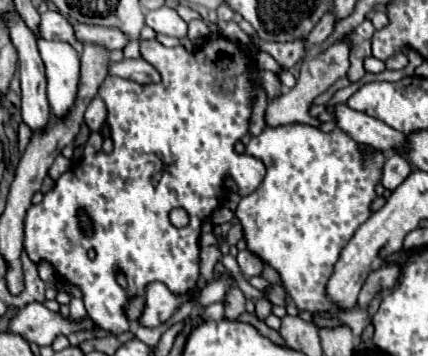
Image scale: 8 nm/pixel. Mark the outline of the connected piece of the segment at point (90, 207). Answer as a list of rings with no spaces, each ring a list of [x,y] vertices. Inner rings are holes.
[[[212,37],[204,41],[198,49],[188,51],[182,45],[164,47],[156,39],[140,41],[142,59],[158,69],[164,75],[164,83],[134,83],[120,77],[106,77],[102,87],[98,89],[100,99],[108,109],[108,127],[114,143],[112,153],[102,152],[103,137],[99,133],[91,133],[84,147],[82,161],[72,171],[66,171],[50,189],[42,203],[32,205],[24,219],[24,249],[32,263],[46,261],[56,273],[72,285],[82,287],[84,305],[88,315],[104,329],[114,335],[128,331],[128,319],[124,315],[124,305],[130,295],[142,295],[144,287],[150,281],[162,281],[174,295],[186,295],[196,287],[198,269],[200,269],[200,227],[202,221],[210,217],[210,213],[218,207],[220,195],[224,189],[224,175],[232,175],[240,185],[240,195],[250,195],[264,177],[260,177],[260,163],[256,167],[256,159],[250,155],[238,155],[234,151],[234,143],[246,135],[250,123],[250,99],[254,99],[254,87],[262,87],[268,99],[274,99],[282,91],[282,83],[276,73],[262,71],[252,65],[250,55],[236,43],[226,37]],[[164,165],[172,165],[171,173],[164,173],[157,188],[152,184],[152,177],[162,171]],[[174,207],[184,207],[190,215],[188,227],[176,229],[168,213]],[[78,209],[86,209],[94,221],[94,235],[84,237],[76,213]],[[88,251],[94,251],[94,259],[90,259]],[[124,273],[128,279],[128,289],[122,289],[116,283],[116,275]]]

